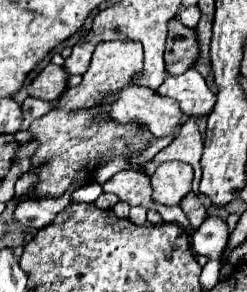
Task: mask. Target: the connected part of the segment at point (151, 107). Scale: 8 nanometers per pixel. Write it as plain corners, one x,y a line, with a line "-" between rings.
129,86
119,92
117,100
107,108
109,118
117,122
141,122
155,138
175,136
181,126
179,102
143,86

